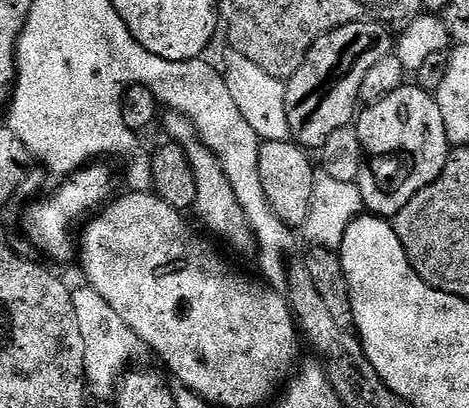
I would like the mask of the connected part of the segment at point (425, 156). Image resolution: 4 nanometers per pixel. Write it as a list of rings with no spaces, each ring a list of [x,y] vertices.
[[[400,90],[394,96],[387,96],[374,105],[375,129],[371,137],[366,137],[365,152],[371,156],[391,156],[395,152],[397,159],[403,163],[391,176],[391,184],[382,184],[368,170],[360,171],[359,193],[363,199],[363,207],[368,213],[384,218],[394,218],[415,195],[425,186],[429,186],[441,174],[449,155],[449,141],[445,122],[441,118],[441,110],[437,106],[434,95],[425,91],[413,93]]]

